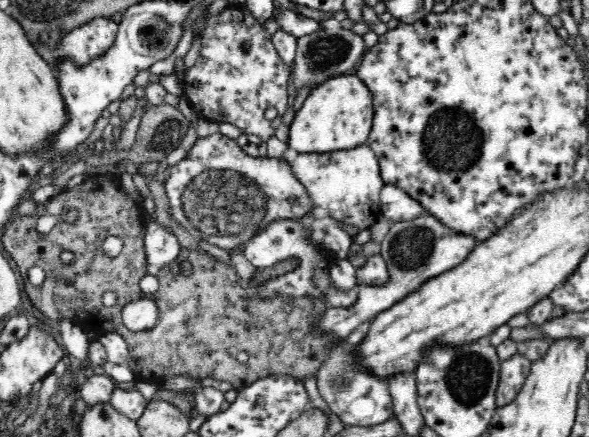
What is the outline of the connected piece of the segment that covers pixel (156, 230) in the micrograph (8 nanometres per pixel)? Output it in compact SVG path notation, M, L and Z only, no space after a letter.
M151 221L144 231L145 269L149 275L159 276L176 260L180 245L163 226Z

